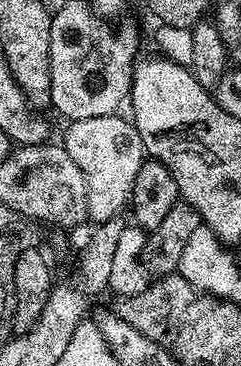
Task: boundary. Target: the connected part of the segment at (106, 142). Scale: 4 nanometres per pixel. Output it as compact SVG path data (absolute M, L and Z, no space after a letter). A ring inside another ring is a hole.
M108 114L66 125L63 145L71 160L79 164L87 180L89 218L97 224L118 217L122 213L121 209L130 205L135 176L139 176L139 168L147 158L139 132L128 117L121 117Z

